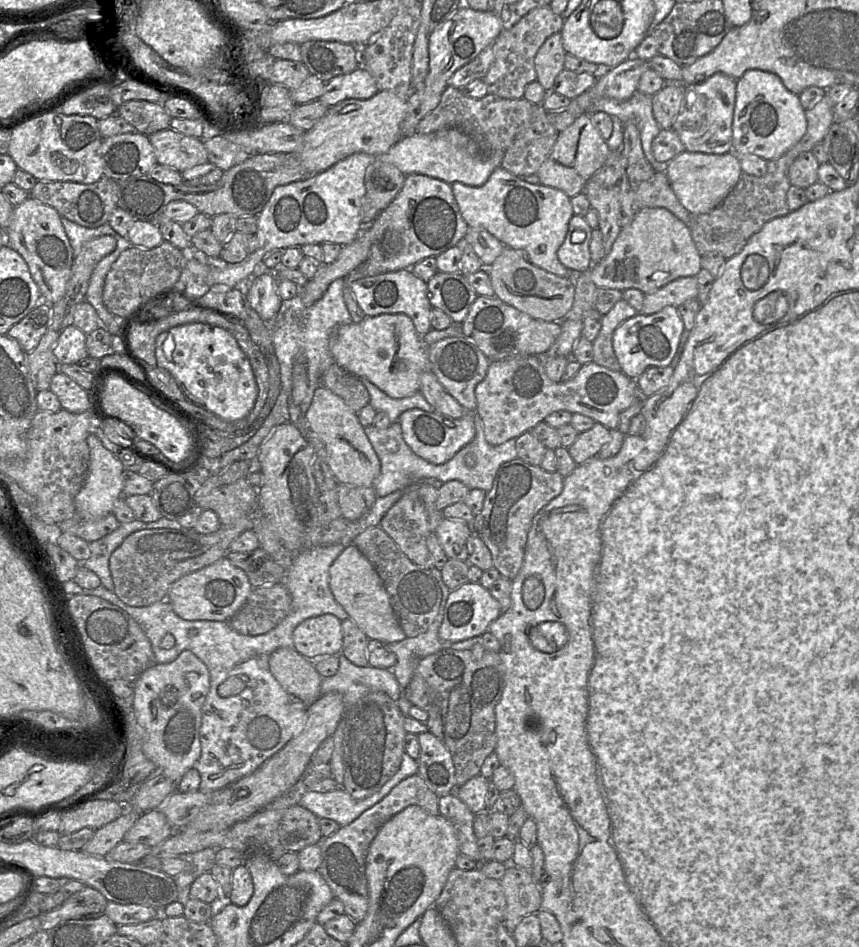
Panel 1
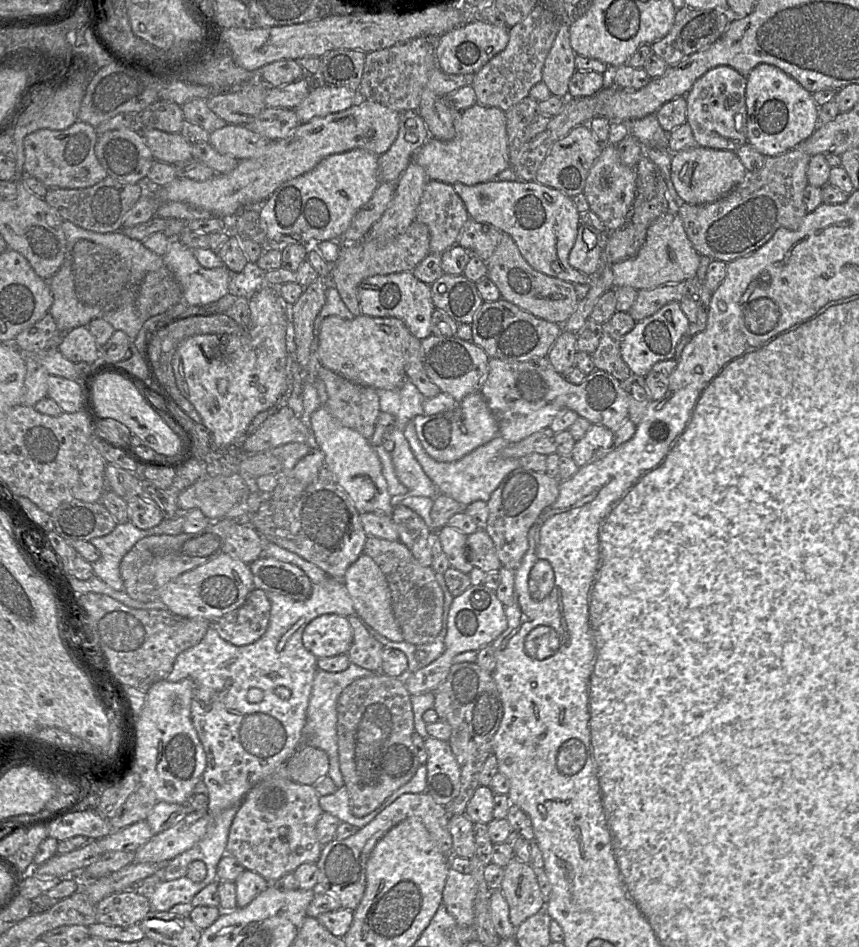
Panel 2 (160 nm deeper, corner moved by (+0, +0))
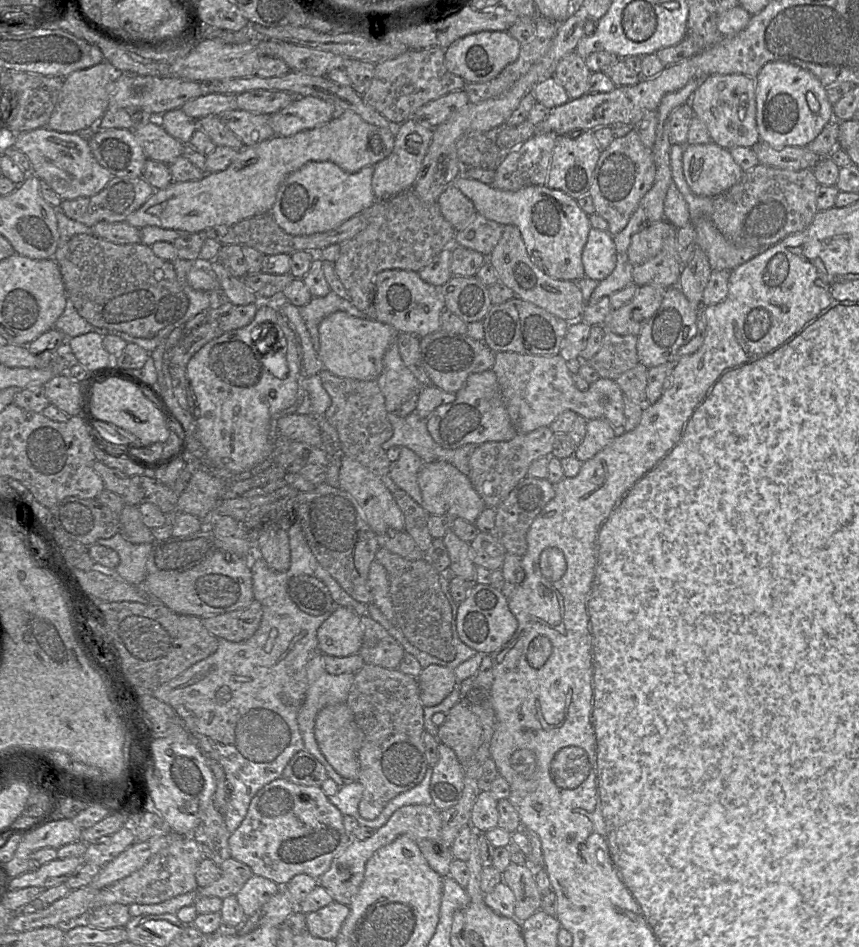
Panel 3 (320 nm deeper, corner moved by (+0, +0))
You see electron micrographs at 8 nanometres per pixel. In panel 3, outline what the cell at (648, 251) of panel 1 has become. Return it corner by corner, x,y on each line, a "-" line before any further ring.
465,175
457,177
453,185
471,200
477,214
503,226
518,227
529,257
546,275
568,281
578,281
585,277
582,251
592,226
589,216
580,208
576,199
546,185
505,191

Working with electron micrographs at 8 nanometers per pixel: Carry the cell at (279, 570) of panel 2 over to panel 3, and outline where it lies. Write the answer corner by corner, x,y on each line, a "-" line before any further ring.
309,575
293,576
288,594
300,610
313,616
332,613
337,607
326,585

